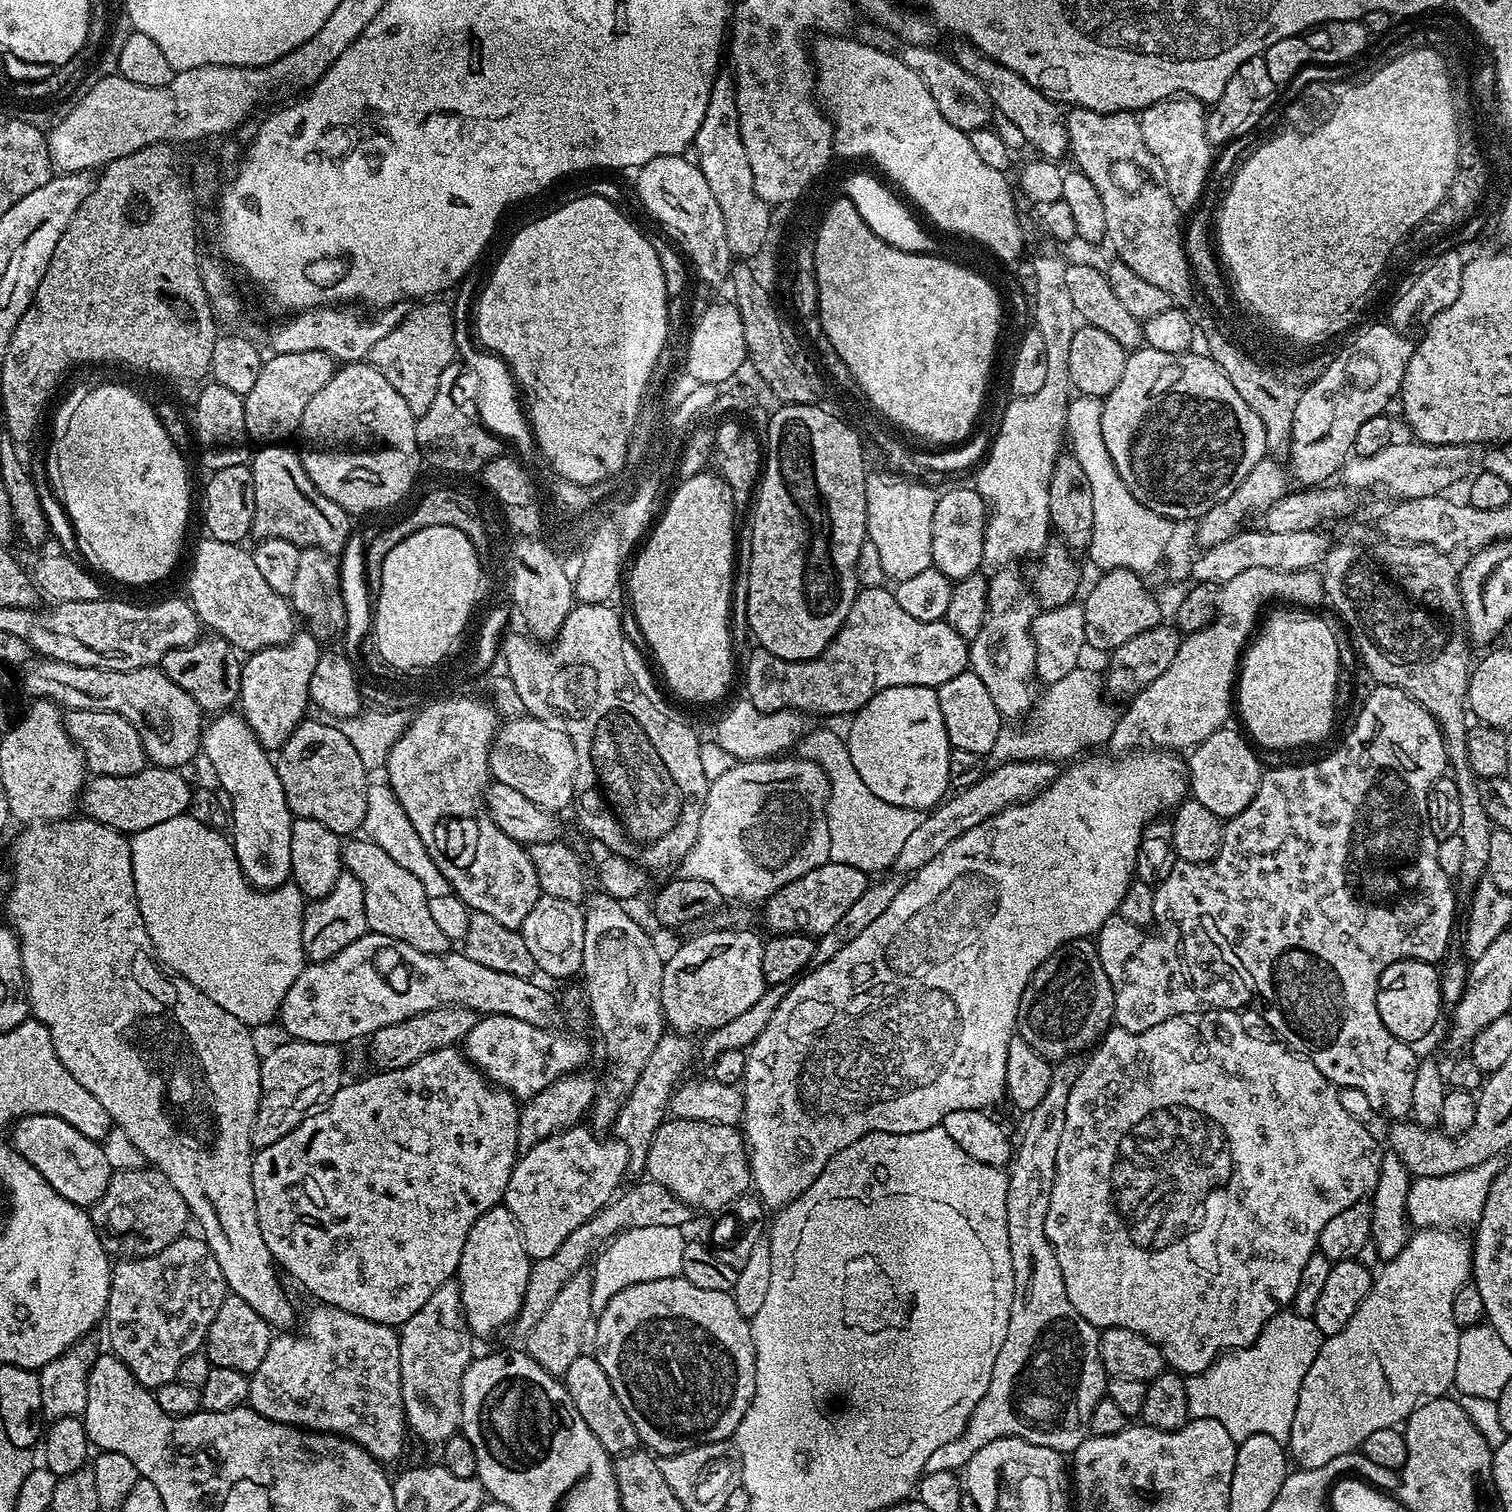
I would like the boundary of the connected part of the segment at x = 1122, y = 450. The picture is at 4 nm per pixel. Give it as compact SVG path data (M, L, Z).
M1149 346L1135 349L1129 355L1126 370L1122 370L1122 378L1118 381L1118 386L1114 386L1114 390L1110 390L1110 394L1103 397L1102 401L1101 438L1105 442L1106 450L1109 452L1122 482L1125 483L1130 494L1138 502L1146 505L1155 514L1165 516L1166 519L1173 522L1180 520L1199 521L1201 516L1206 515L1214 506L1218 506L1218 502L1230 498L1230 494L1234 494L1234 490L1238 490L1238 486L1242 486L1246 474L1250 474L1250 470L1254 470L1254 466L1258 466L1258 462L1265 459L1268 452L1266 426L1262 424L1262 419L1258 418L1258 414L1246 402L1246 398L1242 398L1242 394L1238 394L1238 390L1227 372L1221 370L1207 354L1200 353L1199 356L1196 350L1184 353L1166 353Z

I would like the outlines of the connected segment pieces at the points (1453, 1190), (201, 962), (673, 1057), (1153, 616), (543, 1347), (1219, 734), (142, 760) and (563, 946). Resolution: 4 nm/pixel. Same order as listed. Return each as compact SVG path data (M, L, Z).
M1495 1159L1482 1162L1460 1173L1446 1174L1444 1177L1415 1177L1408 1185L1408 1218L1417 1229L1455 1229L1455 1224L1476 1225L1486 1202L1486 1194L1494 1182L1498 1171Z
M190 814L169 818L167 822L158 822L158 826L150 826L150 830L131 833L130 854L134 870L136 905L142 914L146 934L150 934L150 942L159 963L165 969L182 977L183 980L189 980L198 990L202 990L202 994L206 994L206 998L218 1002L218 1006L222 1006L222 1010L226 1010L226 1014L234 1014L234 1018L238 1018L243 1024L257 1026L256 1024L268 1024L271 1020L273 1023L277 1019L281 1002L286 998L286 990L290 990L290 986L294 986L294 978L298 978L298 974L306 966L302 946L302 922L304 921L306 898L298 890L298 886L289 882L281 884L278 888L261 890L249 884L240 868L231 839L221 829L211 828L209 824L198 822Z
M673 1031L664 1035L658 1042L658 1046L654 1046L654 1054L650 1054L646 1066L642 1066L642 1074L638 1074L638 1082L634 1082L634 1090L626 1098L622 1110L616 1116L614 1136L626 1146L629 1173L644 1172L650 1142L666 1119L668 1099L672 1097L672 1091L675 1090L677 1084L681 1083L685 1075L683 1072L687 1070L692 1059L698 1056L697 1045L695 1048L692 1040L691 1035Z
M1116 568L1097 575L1096 585L1082 600L1084 617L1086 618L1085 645L1089 649L1097 648L1105 654L1122 646L1122 642L1130 642L1134 634L1142 634L1142 630L1150 630L1162 622L1158 602L1153 596L1151 587L1139 572L1126 568Z
M585 1270L574 1274L566 1286L558 1290L558 1298L550 1302L550 1310L542 1314L542 1319L538 1321L538 1326L534 1330L526 1333L526 1351L541 1366L551 1372L553 1376L563 1377L564 1371L585 1351L584 1331L589 1331L590 1321L593 1319L594 1309L592 1307L592 1273Z
M1231 728L1216 731L1196 746L1188 758L1189 787L1193 799L1223 820L1232 819L1250 804L1257 793L1262 767L1250 748L1251 743Z
M74 709L64 716L64 725L83 754L89 773L97 776L129 776L138 774L149 763L139 730L118 713Z
M541 895L540 900L534 902L534 910L526 914L526 922L522 922L518 931L525 939L527 949L541 973L544 971L556 980L564 980L581 971L582 938L586 934L586 926L584 908L580 904Z

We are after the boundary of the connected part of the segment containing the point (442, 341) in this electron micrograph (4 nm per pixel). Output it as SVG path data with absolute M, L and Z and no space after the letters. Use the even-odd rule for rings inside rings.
M432 298L427 302L417 303L409 307L408 313L368 351L367 359L402 394L406 406L416 417L426 414L430 410L430 402L434 402L434 394L442 386L440 375L457 359L456 339L454 338L453 305L443 304L440 298ZM417 306L417 308L415 308Z

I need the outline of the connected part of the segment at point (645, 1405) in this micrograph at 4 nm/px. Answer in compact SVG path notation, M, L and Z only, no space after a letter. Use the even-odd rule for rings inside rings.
M682 1275L638 1282L618 1290L605 1308L599 1309L594 1332L595 1328L596 1361L606 1370L626 1418L634 1422L640 1444L647 1451L657 1457L673 1456L689 1452L695 1444L719 1444L735 1437L754 1398L756 1355L749 1317L738 1310L732 1293L698 1290Z

